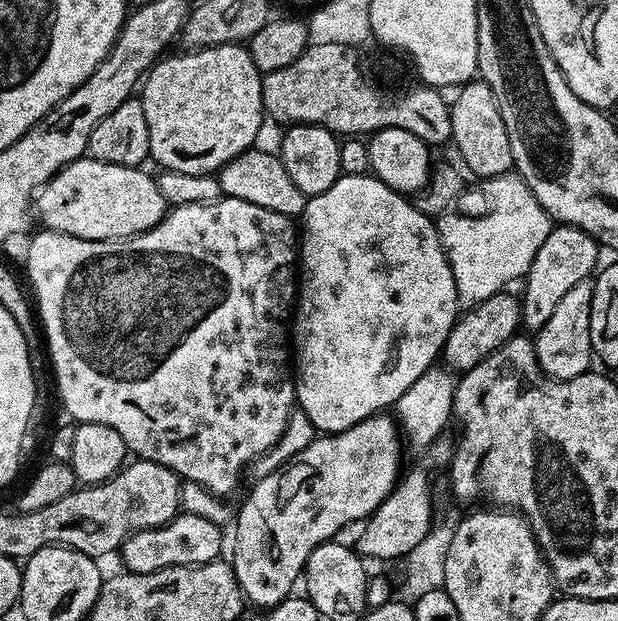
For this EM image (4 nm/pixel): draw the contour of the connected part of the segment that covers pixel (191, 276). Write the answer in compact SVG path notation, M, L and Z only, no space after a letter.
M224 196L209 203L174 206L149 231L132 237L118 237L115 241L90 241L52 229L39 231L27 249L27 273L35 288L34 300L45 334L45 348L53 369L55 365L53 381L55 377L59 397L72 417L68 418L75 423L101 423L113 427L138 460L161 463L184 482L199 484L217 498L229 498L239 480L243 475L245 477L248 466L278 444L296 404L293 369L289 364L289 322L297 300L300 244L297 225L292 218L269 211L269 207L257 207L257 203L245 203L245 199Z

